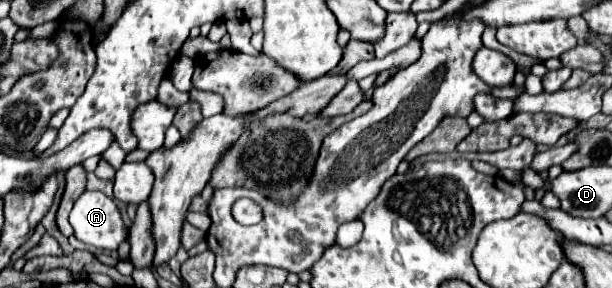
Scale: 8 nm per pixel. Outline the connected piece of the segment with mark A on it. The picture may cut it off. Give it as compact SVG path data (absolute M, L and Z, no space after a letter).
M85 191L75 201L69 223L79 241L105 251L117 249L127 237L127 227L115 201L101 191Z

